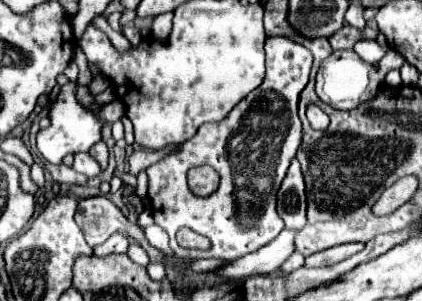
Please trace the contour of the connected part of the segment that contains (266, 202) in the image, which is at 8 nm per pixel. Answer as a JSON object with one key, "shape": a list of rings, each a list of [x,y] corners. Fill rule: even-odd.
{"shape":[[[267,37],[267,73],[263,83],[245,97],[225,121],[201,125],[177,153],[167,155],[147,169],[149,201],[155,223],[169,233],[169,245],[177,257],[187,259],[237,259],[267,245],[283,231],[283,219],[275,211],[277,189],[301,145],[301,119],[297,115],[299,95],[309,81],[313,55],[301,43],[283,37]],[[197,165],[211,165],[221,181],[219,189],[207,197],[195,195],[187,185],[187,171]],[[179,227],[191,227],[211,239],[209,251],[183,249],[175,241]],[[235,253],[235,255],[215,255]]]}

